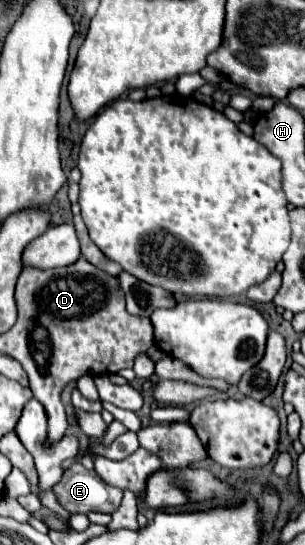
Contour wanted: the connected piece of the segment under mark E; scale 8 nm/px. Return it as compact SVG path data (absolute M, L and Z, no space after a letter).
M77 463L67 469L52 488L60 504L74 513L114 513L122 501L122 489L106 485L92 469Z

